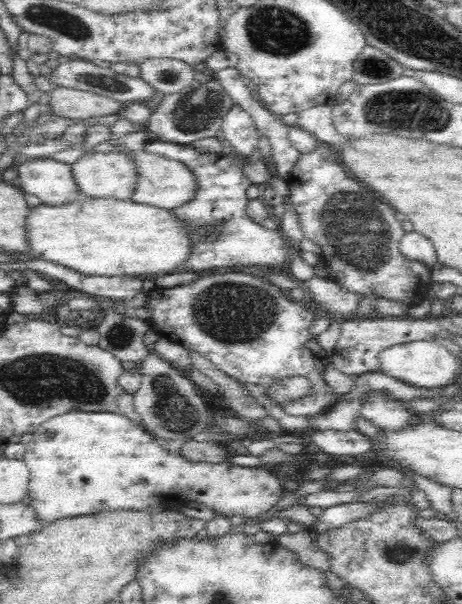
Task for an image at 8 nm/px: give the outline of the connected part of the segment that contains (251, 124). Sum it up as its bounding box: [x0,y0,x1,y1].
[219,104,259,157]

